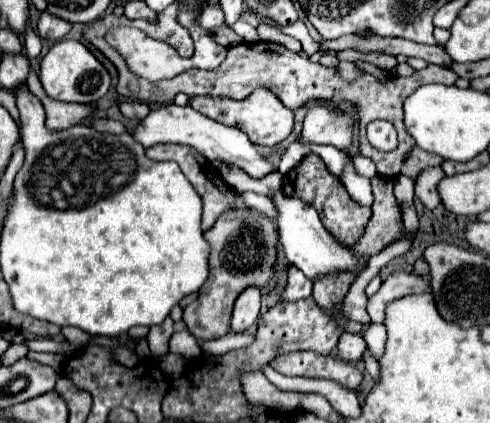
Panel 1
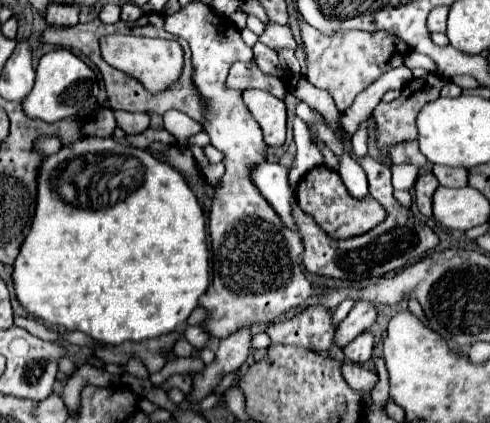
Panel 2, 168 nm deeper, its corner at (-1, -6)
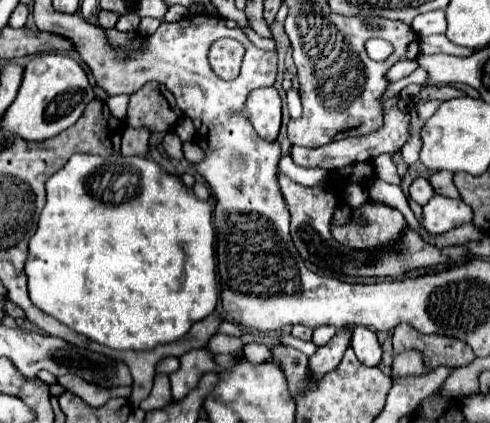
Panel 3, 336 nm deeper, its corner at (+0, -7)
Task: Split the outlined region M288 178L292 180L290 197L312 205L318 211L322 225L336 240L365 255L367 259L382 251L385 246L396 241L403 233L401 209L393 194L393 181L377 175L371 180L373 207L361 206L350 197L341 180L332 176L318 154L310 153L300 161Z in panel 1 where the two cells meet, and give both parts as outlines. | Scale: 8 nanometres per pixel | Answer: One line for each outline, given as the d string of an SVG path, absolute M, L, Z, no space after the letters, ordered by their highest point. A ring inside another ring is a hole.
M310 153L300 161L293 171L289 172L288 178L292 180L292 190L290 197L302 200L305 204L312 205L318 211L322 225L336 240L345 244L346 247L351 247L358 244L362 239L366 224L370 220L373 209L371 207L361 206L358 202L350 197L348 191L341 180L332 176L329 170L326 169L324 161L318 154Z
M377 175L371 180L373 214L362 239L352 249L367 259L396 241L403 233L401 209L393 194L393 181Z

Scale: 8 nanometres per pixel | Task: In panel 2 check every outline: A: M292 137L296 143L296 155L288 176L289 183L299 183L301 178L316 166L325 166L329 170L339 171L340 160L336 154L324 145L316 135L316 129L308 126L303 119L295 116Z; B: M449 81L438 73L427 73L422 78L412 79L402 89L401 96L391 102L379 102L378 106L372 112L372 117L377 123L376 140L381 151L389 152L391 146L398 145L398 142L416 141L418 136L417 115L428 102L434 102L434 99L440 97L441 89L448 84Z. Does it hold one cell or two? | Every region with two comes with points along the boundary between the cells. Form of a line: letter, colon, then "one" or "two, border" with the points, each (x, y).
A: two, border (308, 126), (308, 134), (311, 142), (322, 156), (322, 164)
B: one

